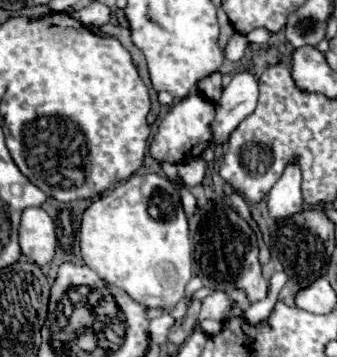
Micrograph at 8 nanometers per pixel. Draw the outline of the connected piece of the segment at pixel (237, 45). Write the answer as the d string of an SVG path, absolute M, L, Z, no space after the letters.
M236 33L236 35L228 41L228 47L226 47L226 59L228 59L228 61L240 61L242 55L244 55L244 51L246 51L246 47L248 47L246 37L240 35L240 33Z

